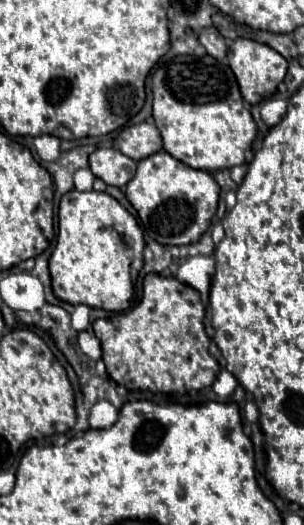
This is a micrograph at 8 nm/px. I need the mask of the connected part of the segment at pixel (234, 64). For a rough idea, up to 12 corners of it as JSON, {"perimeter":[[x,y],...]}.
{"perimeter":[[234,39],[228,61],[250,105],[270,99],[288,69],[272,47]]}

